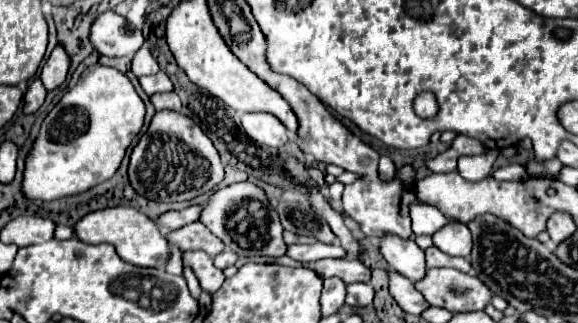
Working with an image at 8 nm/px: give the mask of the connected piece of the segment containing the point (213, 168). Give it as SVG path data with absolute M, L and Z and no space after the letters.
M159 110L147 132L133 146L127 174L133 190L143 198L155 202L183 202L213 190L223 180L223 164L213 142L193 118L175 110Z

